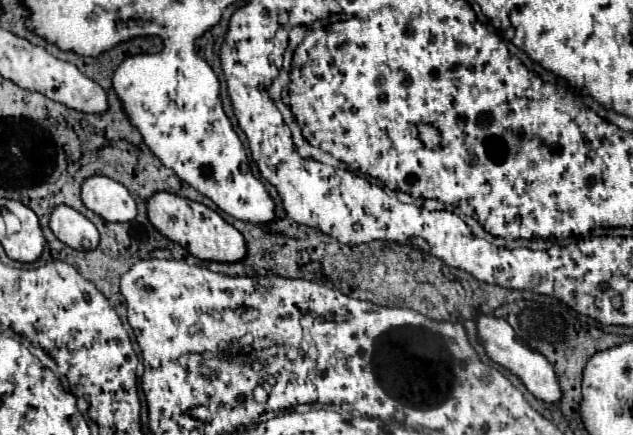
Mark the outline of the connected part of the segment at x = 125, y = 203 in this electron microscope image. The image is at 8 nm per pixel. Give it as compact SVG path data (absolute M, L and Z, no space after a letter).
M94 175L82 183L82 203L106 221L132 221L136 217L136 201L124 185L110 177Z

